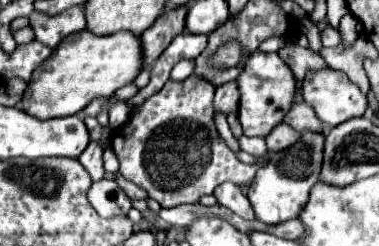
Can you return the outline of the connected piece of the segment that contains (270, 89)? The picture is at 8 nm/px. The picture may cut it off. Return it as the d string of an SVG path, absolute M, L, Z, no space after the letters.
M254 51L246 59L244 73L240 73L240 105L238 119L246 137L266 137L270 131L284 121L284 115L294 105L296 97L296 79L290 67L280 59L278 53L258 53Z

